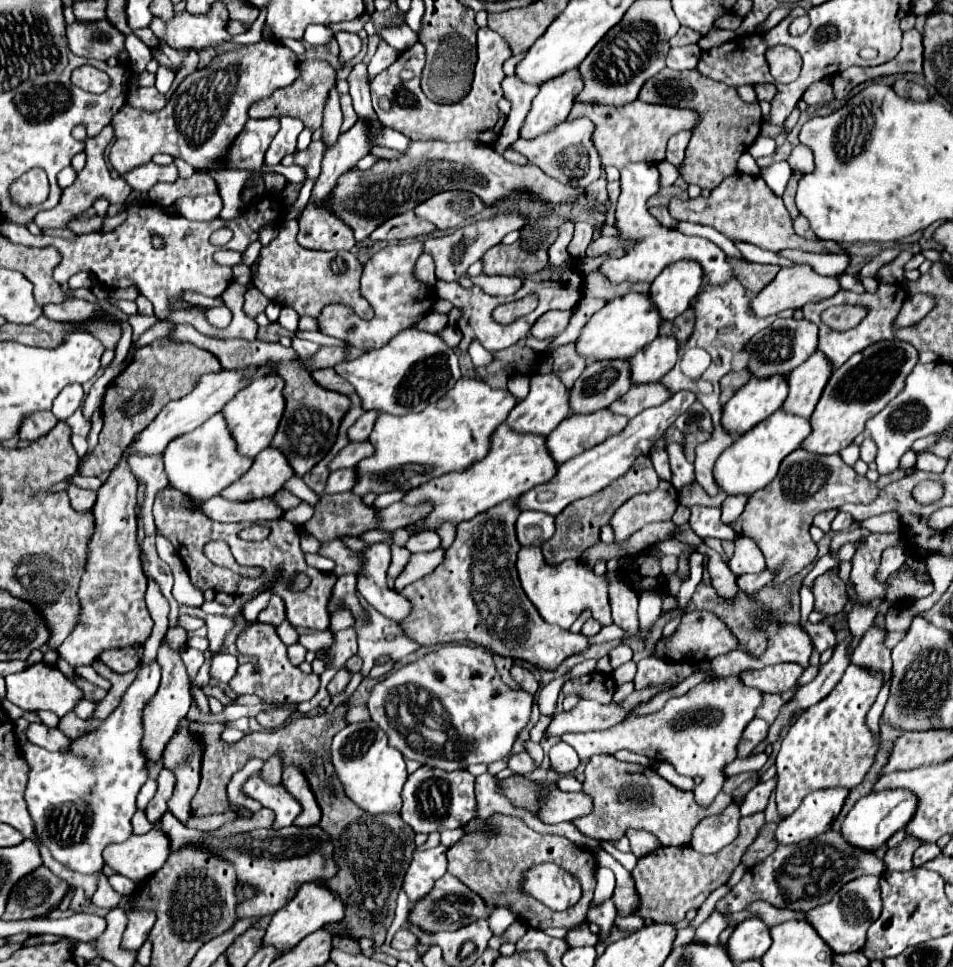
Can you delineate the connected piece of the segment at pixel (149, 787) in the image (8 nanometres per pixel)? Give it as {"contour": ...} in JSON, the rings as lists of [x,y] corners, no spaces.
{"contour":[[[148,779],[148,783],[140,789],[140,793],[138,793],[138,809],[146,807],[146,803],[152,799],[152,795],[156,795],[156,779]]]}

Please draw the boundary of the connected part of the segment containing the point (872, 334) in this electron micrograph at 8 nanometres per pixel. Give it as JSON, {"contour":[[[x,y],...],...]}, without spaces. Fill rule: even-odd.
{"contour":[[[880,285],[880,289],[876,293],[854,293],[854,291],[838,291],[832,299],[822,299],[822,301],[816,301],[816,303],[806,303],[802,307],[804,311],[804,319],[812,321],[818,325],[820,329],[820,341],[818,341],[818,349],[826,355],[826,359],[830,359],[830,365],[832,369],[838,369],[842,363],[846,363],[854,353],[866,349],[868,345],[876,343],[876,341],[884,341],[884,339],[894,339],[894,329],[892,329],[892,321],[894,317],[898,315],[900,307],[902,307],[902,301],[906,299],[906,291],[900,287],[900,285]],[[830,305],[864,305],[868,315],[858,323],[858,327],[854,329],[848,329],[848,331],[832,331],[828,329],[822,321],[820,321],[820,313],[830,307]]]}

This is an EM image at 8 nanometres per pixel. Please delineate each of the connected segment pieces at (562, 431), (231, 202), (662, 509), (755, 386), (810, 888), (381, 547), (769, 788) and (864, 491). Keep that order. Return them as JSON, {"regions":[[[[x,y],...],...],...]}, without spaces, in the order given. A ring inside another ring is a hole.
{"regions":[[[[600,409],[590,415],[570,415],[546,437],[546,447],[556,465],[562,465],[608,437],[618,435],[626,425],[628,419],[614,415],[610,409]]],[[[240,169],[214,173],[214,179],[220,185],[220,197],[224,201],[224,209],[220,213],[220,217],[224,221],[236,219],[236,215],[240,215],[240,207],[242,207],[240,193],[242,193],[242,187],[244,187],[248,177],[250,177],[250,173],[248,171],[240,171]]],[[[660,481],[660,485],[652,493],[642,493],[628,499],[610,521],[616,541],[624,541],[648,523],[672,521],[676,507],[678,491],[668,481]]],[[[780,375],[768,379],[752,377],[724,405],[722,427],[730,435],[744,435],[752,427],[756,427],[762,419],[778,411],[786,395],[788,395],[788,383],[784,377]]],[[[826,831],[814,839],[778,847],[772,855],[768,855],[760,865],[748,869],[738,885],[730,889],[728,895],[724,895],[716,903],[716,911],[728,915],[742,911],[748,903],[764,899],[772,903],[774,907],[786,907],[794,911],[808,911],[816,905],[826,903],[832,899],[832,895],[848,881],[860,877],[860,875],[882,875],[884,863],[874,853],[856,849],[848,845],[838,831]]],[[[368,543],[364,551],[356,551],[356,557],[360,559],[358,593],[382,615],[394,621],[404,621],[412,613],[412,603],[400,593],[390,591],[386,585],[386,569],[392,557],[390,547],[386,543]]],[[[776,777],[766,781],[766,783],[758,783],[754,789],[748,791],[748,795],[746,795],[746,799],[740,807],[740,813],[742,815],[752,815],[756,811],[764,811],[774,789],[776,789]]],[[[796,449],[780,465],[776,479],[766,489],[756,491],[748,499],[746,509],[732,523],[732,529],[736,531],[736,535],[756,539],[760,551],[766,557],[766,565],[770,569],[778,569],[774,583],[784,583],[790,575],[802,571],[818,555],[816,543],[810,539],[808,533],[812,519],[818,513],[838,509],[844,503],[870,505],[884,485],[898,481],[904,475],[904,469],[896,469],[894,473],[882,475],[876,483],[872,483],[866,477],[858,475],[852,467],[848,467],[840,459],[840,455],[816,455],[804,449]]]]}

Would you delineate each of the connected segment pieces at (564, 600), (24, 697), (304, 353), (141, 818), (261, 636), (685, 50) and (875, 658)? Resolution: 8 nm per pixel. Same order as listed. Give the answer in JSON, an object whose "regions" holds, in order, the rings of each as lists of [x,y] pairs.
{"regions":[[[[522,547],[518,551],[516,569],[520,575],[522,589],[526,591],[528,599],[534,603],[534,607],[538,609],[538,613],[546,623],[558,625],[562,629],[570,629],[570,625],[578,619],[584,607],[592,611],[592,617],[602,626],[613,623],[606,579],[596,577],[592,571],[584,567],[582,561],[568,559],[560,565],[548,565],[542,557],[540,547]]],[[[36,663],[20,673],[6,677],[6,699],[24,711],[48,709],[48,711],[54,711],[58,717],[62,717],[74,709],[74,703],[80,697],[82,697],[82,691],[72,681],[68,681],[56,667],[50,667],[46,663]]],[[[292,337],[292,349],[298,353],[298,357],[301,359],[310,359],[318,351],[320,346],[311,341],[304,341],[300,337]]],[[[136,811],[134,817],[132,817],[132,827],[134,827],[134,833],[144,833],[146,829],[152,829],[152,825],[148,823],[144,811]]],[[[260,621],[248,623],[240,631],[240,635],[236,639],[236,647],[238,647],[238,653],[244,655],[248,661],[238,667],[234,679],[230,679],[230,683],[228,683],[230,689],[234,689],[234,693],[256,695],[268,707],[272,707],[276,703],[302,703],[316,695],[316,691],[320,687],[320,677],[316,673],[306,675],[298,667],[292,667],[288,655],[286,655],[286,645],[278,637],[274,625],[266,625]]],[[[690,43],[684,47],[672,47],[666,57],[666,65],[670,69],[684,71],[684,69],[694,69],[698,59],[700,59],[700,47],[696,43]]],[[[870,627],[862,637],[860,645],[856,647],[854,655],[850,657],[850,663],[856,663],[856,667],[880,667],[884,683],[888,683],[888,677],[892,673],[892,661],[890,649],[884,647],[884,635],[886,631]]]]}

